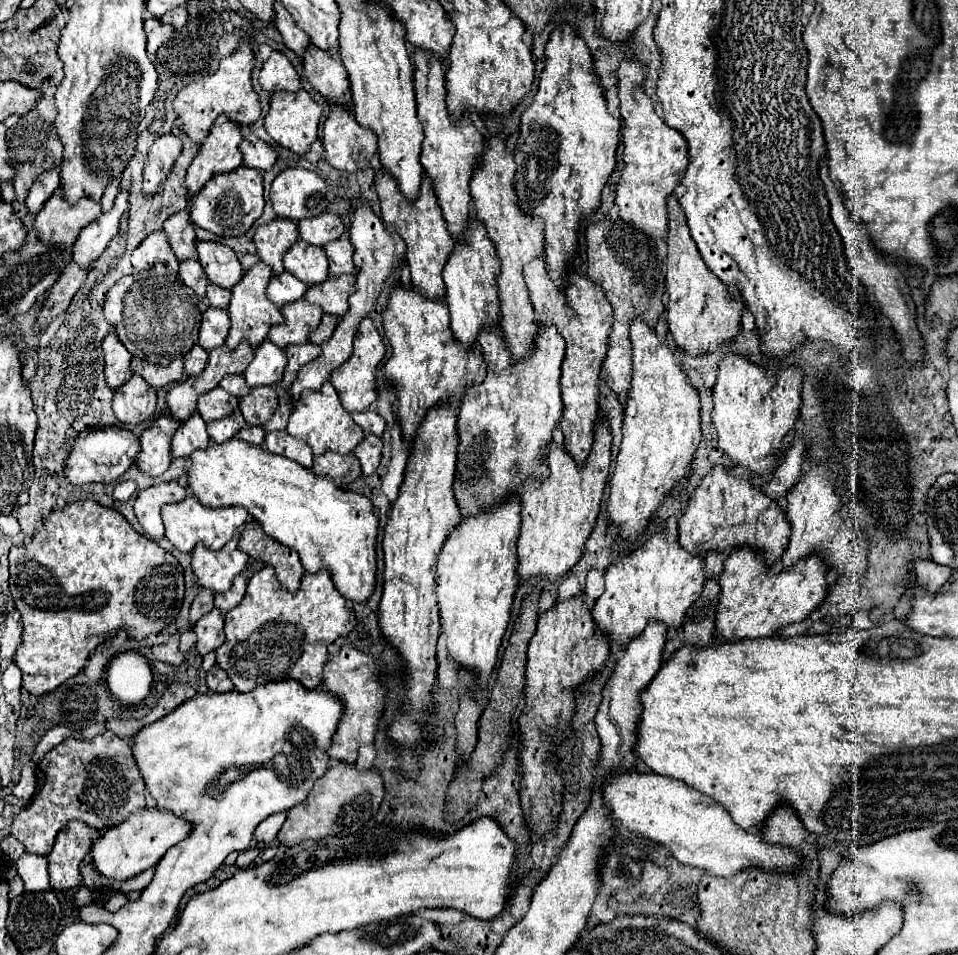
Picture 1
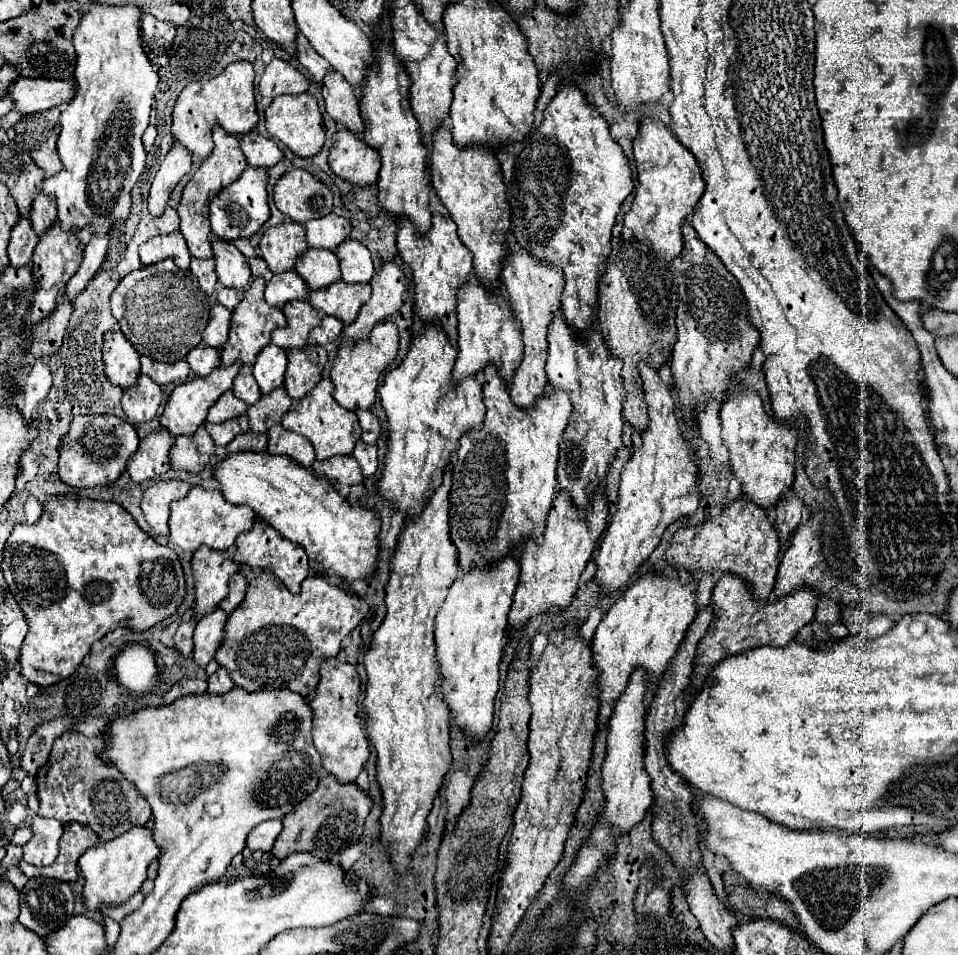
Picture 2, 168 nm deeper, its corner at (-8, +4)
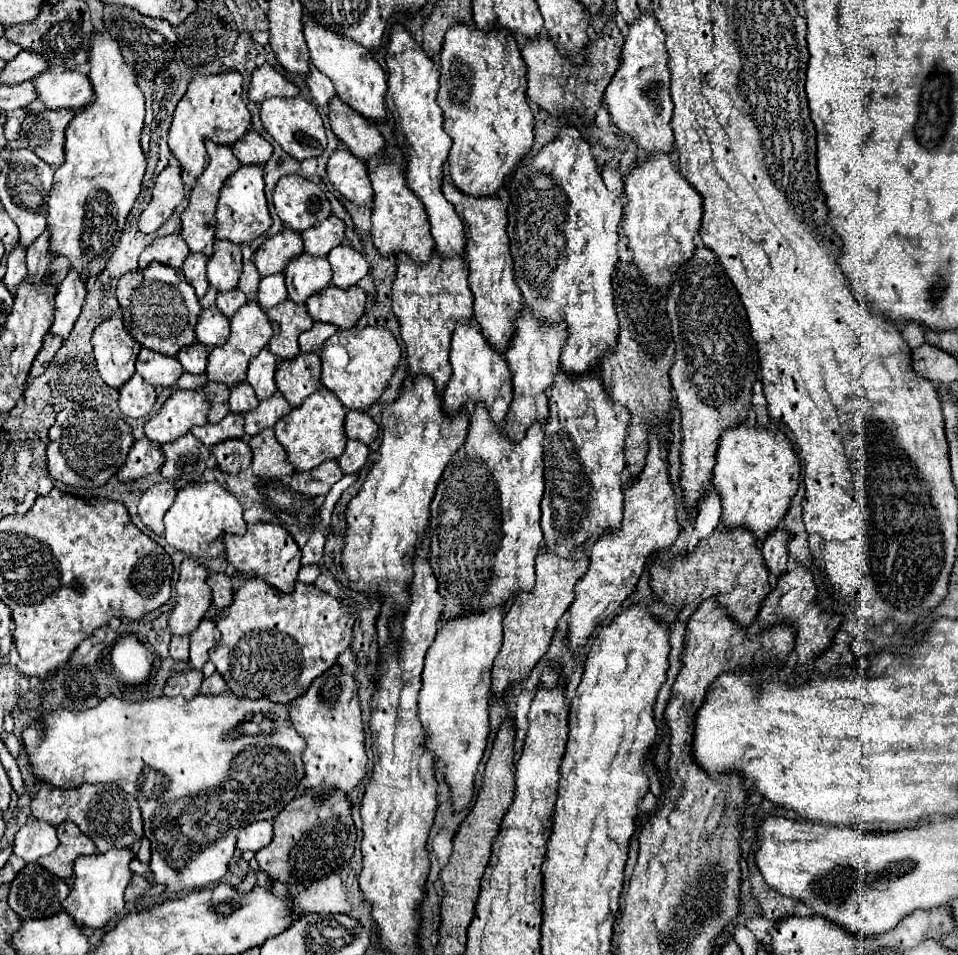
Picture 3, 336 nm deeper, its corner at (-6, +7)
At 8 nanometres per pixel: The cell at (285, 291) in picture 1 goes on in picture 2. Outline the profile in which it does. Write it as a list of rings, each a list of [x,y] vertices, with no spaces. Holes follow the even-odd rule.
[[[294,270],[272,276],[272,280],[266,284],[266,302],[278,308],[282,308],[290,300],[302,300],[306,296],[308,286]]]

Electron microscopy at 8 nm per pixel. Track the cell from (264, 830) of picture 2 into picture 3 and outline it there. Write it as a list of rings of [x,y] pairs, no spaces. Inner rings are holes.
[[[256,821],[242,829],[236,837],[236,847],[240,851],[258,851],[272,841],[272,821]]]

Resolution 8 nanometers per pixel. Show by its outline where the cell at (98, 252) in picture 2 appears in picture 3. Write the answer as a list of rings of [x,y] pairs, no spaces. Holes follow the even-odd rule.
[[[70,271],[68,277],[60,283],[54,305],[54,323],[50,327],[50,335],[60,337],[62,341],[70,335],[74,321],[80,315],[86,297],[86,283],[80,279],[76,271]]]

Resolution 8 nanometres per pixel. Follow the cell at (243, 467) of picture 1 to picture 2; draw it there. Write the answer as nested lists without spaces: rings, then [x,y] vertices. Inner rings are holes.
[[[268,452],[228,454],[214,466],[214,478],[222,484],[228,502],[250,506],[280,536],[304,546],[312,572],[326,578],[338,576],[340,580],[368,580],[376,572],[380,554],[378,512],[350,504],[330,480],[318,480],[310,468],[294,464],[290,456],[270,456]]]

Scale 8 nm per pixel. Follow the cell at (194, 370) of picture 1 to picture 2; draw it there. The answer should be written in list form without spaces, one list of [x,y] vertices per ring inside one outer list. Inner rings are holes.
[[[198,344],[194,350],[190,350],[190,354],[186,356],[186,362],[190,364],[190,368],[196,376],[206,376],[214,368],[220,366],[220,354],[218,354],[218,350],[210,348],[206,344]]]

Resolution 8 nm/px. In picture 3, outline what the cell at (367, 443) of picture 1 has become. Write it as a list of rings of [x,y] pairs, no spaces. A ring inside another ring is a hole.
[[[348,441],[342,457],[338,459],[342,473],[348,473],[348,475],[356,473],[366,463],[366,457],[368,457],[368,447],[364,443]]]

